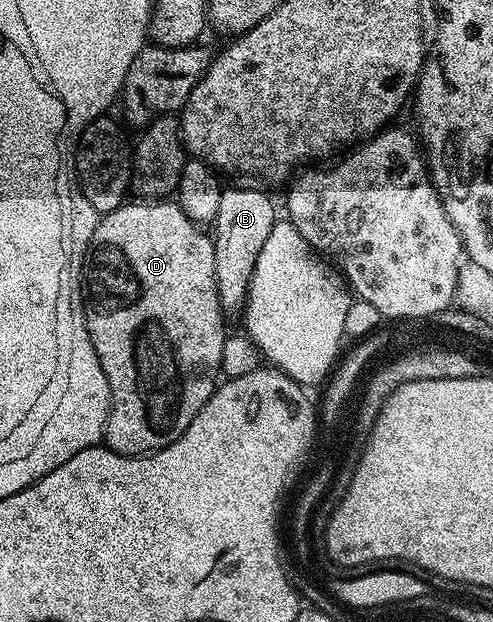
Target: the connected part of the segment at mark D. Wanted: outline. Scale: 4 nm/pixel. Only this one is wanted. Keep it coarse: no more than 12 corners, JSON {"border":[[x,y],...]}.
{"border":[[123,202],[86,253],[105,447],[176,442],[228,329],[211,233]]}

